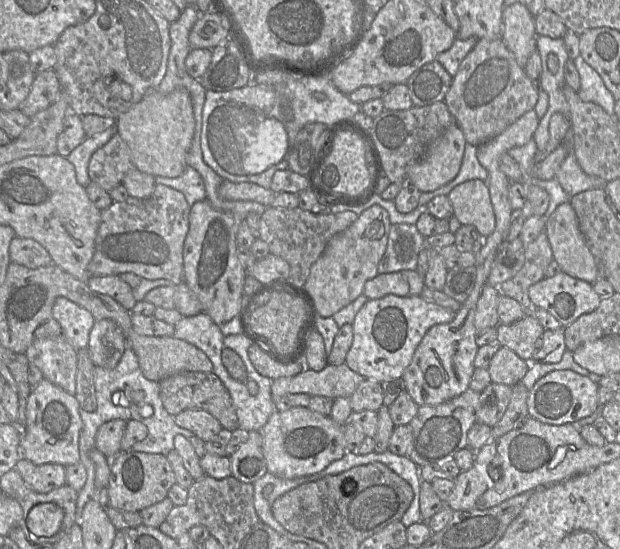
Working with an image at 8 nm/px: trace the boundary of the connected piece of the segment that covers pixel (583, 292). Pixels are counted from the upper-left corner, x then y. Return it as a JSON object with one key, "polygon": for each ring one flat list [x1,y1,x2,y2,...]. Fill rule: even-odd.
{"polygon":[[564,272,532,285,529,298,534,308,544,309,563,327,571,325,581,315,593,312,601,302,593,284]]}

